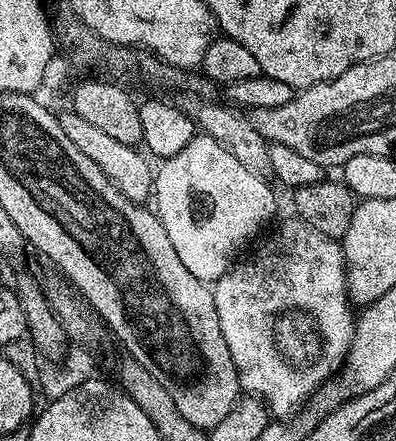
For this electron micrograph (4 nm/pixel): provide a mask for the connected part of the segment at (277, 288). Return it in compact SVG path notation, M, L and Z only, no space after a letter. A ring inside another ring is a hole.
M288 216L288 221L283 221L271 233L271 238L256 251L252 257L244 256L242 260L231 266L221 279L214 282L211 294L213 307L217 307L217 323L221 323L221 335L225 335L225 344L229 347L229 355L233 357L233 367L237 369L239 387L244 394L258 397L263 402L268 414L275 419L290 419L296 416L300 407L306 406L319 386L331 380L343 368L347 360L347 348L355 334L356 314L353 312L351 299L347 295L347 264L343 258L343 247L338 240L321 235L309 227L309 223L300 221L298 217Z

